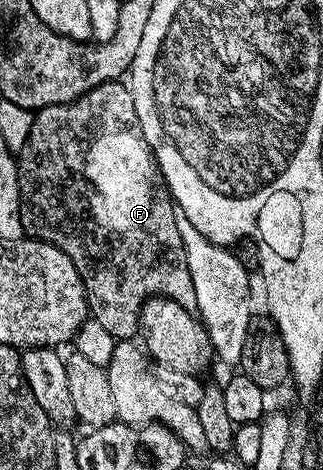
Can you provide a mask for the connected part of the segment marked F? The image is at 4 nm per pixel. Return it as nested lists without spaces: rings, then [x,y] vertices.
[[[121,80],[100,83],[100,87],[90,89],[84,95],[80,95],[75,101],[49,105],[34,113],[32,131],[26,140],[26,146],[17,154],[18,162],[18,210],[22,216],[22,227],[25,236],[30,239],[47,241],[55,245],[60,251],[64,251],[74,261],[76,271],[86,288],[86,304],[89,316],[96,323],[100,323],[108,330],[108,335],[115,339],[130,339],[140,329],[140,318],[142,316],[142,302],[148,297],[171,297],[174,302],[179,303],[185,310],[195,312],[196,289],[192,282],[192,273],[188,269],[185,247],[180,237],[178,223],[176,223],[176,206],[174,198],[170,196],[170,187],[162,177],[162,168],[158,166],[158,160],[154,152],[150,150],[148,139],[140,127],[140,115],[136,111],[136,103],[132,99],[132,91],[129,84]]]

